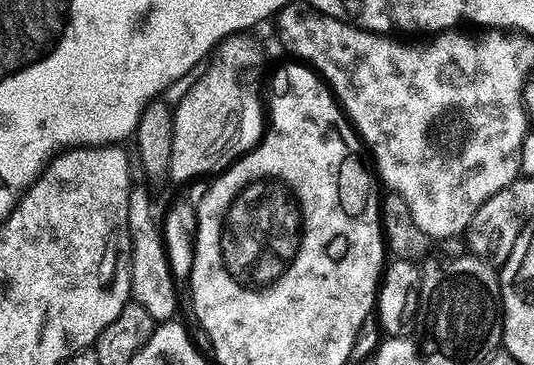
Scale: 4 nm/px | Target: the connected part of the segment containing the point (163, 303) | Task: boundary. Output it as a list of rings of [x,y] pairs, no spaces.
[[[140,187],[128,194],[128,230],[132,240],[131,300],[138,303],[158,323],[173,320],[177,316],[176,280],[172,277],[170,263],[164,246],[164,234],[158,213],[152,210],[152,197]]]

